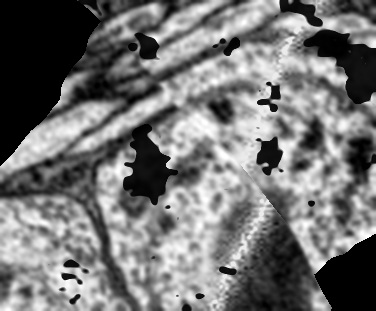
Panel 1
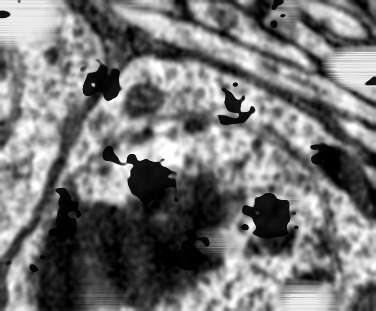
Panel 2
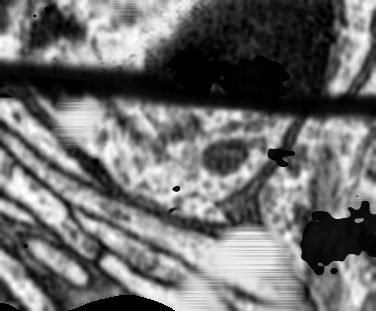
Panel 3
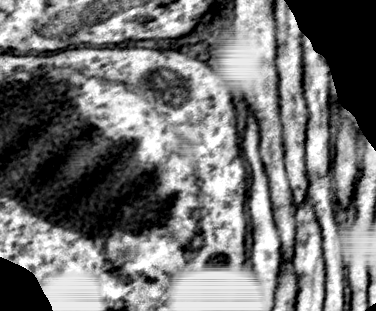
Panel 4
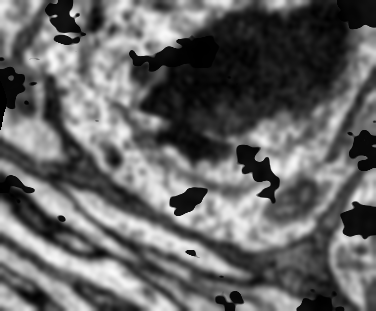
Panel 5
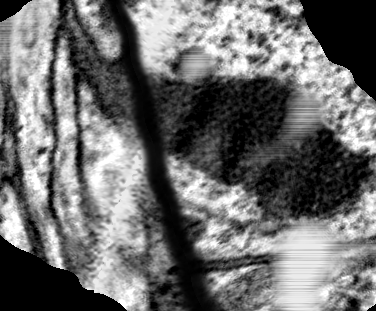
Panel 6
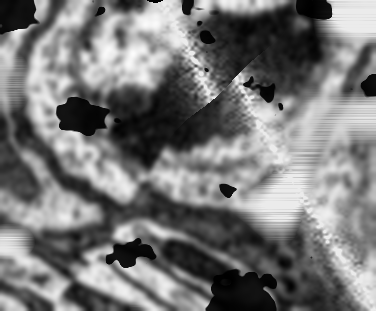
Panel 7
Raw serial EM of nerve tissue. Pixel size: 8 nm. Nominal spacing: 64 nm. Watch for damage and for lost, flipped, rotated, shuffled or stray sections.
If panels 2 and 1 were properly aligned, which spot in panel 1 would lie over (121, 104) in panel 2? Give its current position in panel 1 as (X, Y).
(127, 224)

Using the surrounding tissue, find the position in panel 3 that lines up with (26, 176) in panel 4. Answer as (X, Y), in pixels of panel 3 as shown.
(234, 21)

